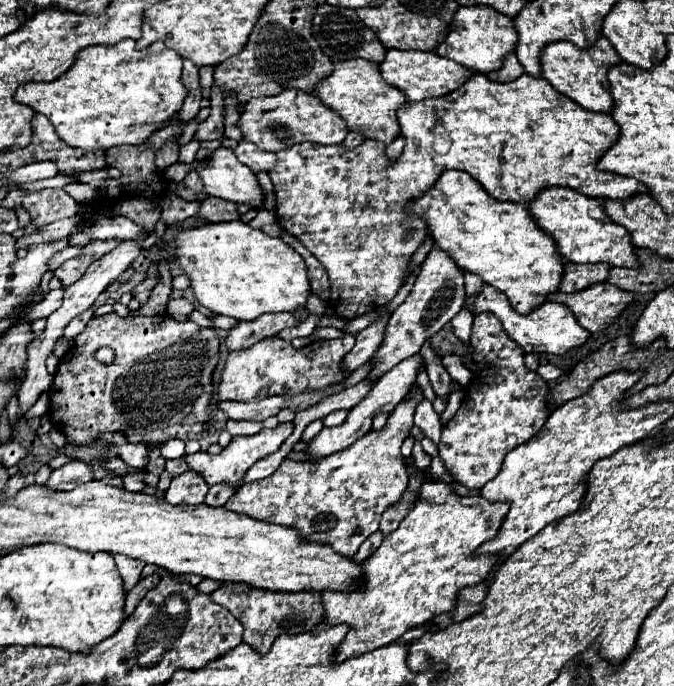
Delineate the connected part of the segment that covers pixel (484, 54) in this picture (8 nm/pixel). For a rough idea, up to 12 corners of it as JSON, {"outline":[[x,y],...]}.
{"outline":[[462,6],[436,54],[482,74],[516,52],[514,20]]}

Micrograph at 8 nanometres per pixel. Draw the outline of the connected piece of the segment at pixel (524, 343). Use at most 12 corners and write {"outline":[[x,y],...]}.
{"outline":[[488,284],[474,314],[496,314],[524,352],[564,356],[590,332],[574,312],[544,302],[522,316]]}

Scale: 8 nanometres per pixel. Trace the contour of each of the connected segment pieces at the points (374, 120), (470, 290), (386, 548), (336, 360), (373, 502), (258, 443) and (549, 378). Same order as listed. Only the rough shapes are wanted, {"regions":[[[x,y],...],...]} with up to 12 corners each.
{"regions":[[[362,58],[336,62],[316,96],[348,130],[400,136],[408,98]],[[464,274],[466,294],[470,296],[484,286],[484,280],[476,274]],[[422,484],[362,564],[324,592],[350,624],[336,662],[452,610],[498,554],[476,554],[508,502]],[[278,336],[230,352],[220,400],[324,390],[346,380],[354,336],[300,350]],[[422,400],[318,462],[284,460],[224,508],[354,556],[408,488]],[[292,424],[236,436],[222,454],[186,456],[212,484],[240,488],[256,460],[276,452]],[[544,364],[538,368],[546,382],[554,380],[562,374],[558,366]]]}

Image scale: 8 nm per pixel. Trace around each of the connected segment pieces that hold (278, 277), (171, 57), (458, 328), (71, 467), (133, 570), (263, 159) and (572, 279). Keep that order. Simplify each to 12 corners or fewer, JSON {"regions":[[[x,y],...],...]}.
{"regions":[[[240,220],[178,234],[170,254],[214,314],[296,312],[302,256]],[[164,42],[88,46],[16,102],[86,150],[144,144],[188,96]],[[462,308],[452,320],[454,334],[468,344],[474,316]],[[80,460],[50,474],[46,488],[74,490],[92,480],[92,468]],[[114,554],[124,588],[132,590],[138,584],[146,562]],[[248,140],[238,142],[238,160],[248,168],[270,170],[276,154]],[[564,264],[560,292],[608,280],[608,264]]]}

